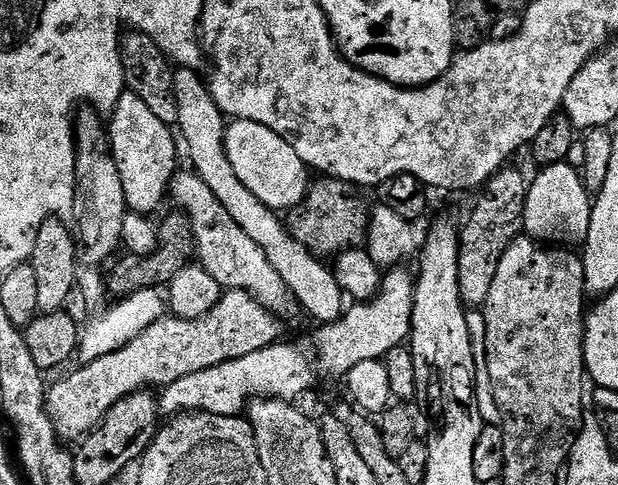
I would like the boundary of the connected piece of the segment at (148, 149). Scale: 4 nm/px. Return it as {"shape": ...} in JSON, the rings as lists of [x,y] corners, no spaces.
{"shape":[[[126,90],[118,98],[116,109],[110,113],[110,123],[107,125],[107,130],[108,143],[112,150],[114,162],[118,166],[118,174],[122,178],[122,190],[129,209],[141,214],[153,214],[152,212],[159,210],[164,196],[166,200],[169,195],[172,177],[178,171],[178,165],[176,165],[176,144],[178,148],[178,140],[173,129],[161,122],[146,107],[146,102],[142,102],[142,98],[138,98],[138,94]]]}

